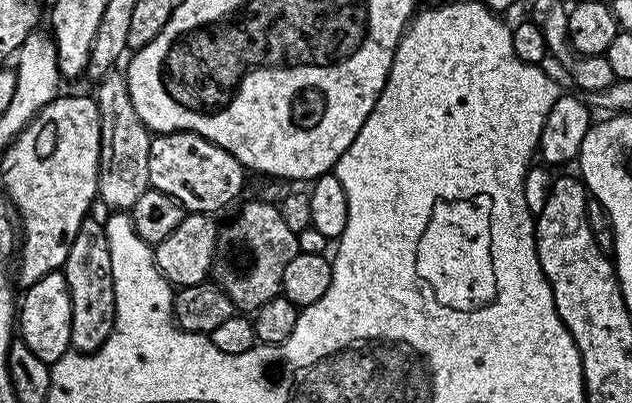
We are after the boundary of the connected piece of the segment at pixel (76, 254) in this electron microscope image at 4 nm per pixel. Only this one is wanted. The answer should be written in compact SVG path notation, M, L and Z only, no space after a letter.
M89 215L78 227L70 255L66 255L63 267L66 287L70 287L70 307L72 308L72 330L70 339L72 349L78 353L93 353L110 339L110 331L116 318L114 303L114 275L110 267L110 243L106 239L103 224L95 216Z

